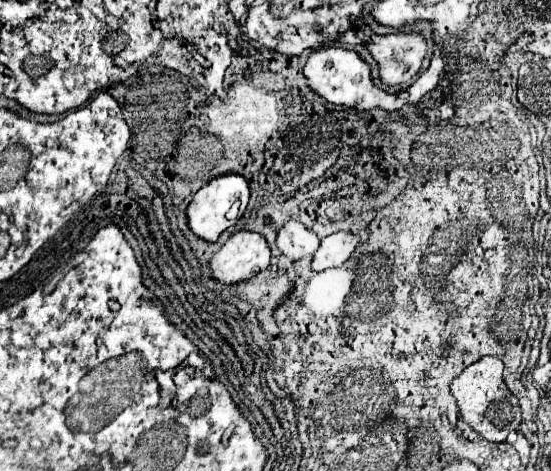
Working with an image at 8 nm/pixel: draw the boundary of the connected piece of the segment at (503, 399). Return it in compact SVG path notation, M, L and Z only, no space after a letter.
M481 357L469 365L457 379L451 381L451 393L457 399L461 413L467 413L467 423L487 441L503 443L511 431L519 429L521 407L517 397L507 389L503 381L503 361L497 357Z

